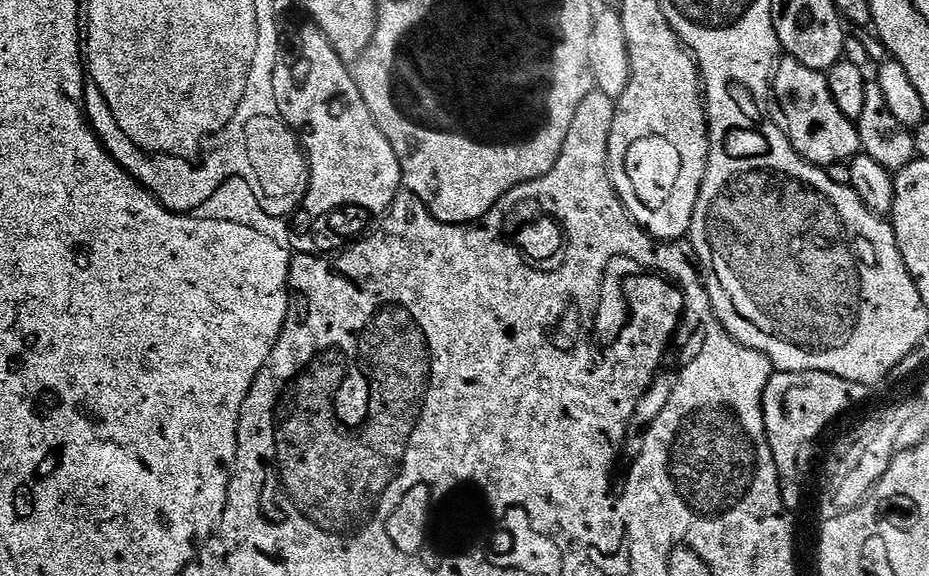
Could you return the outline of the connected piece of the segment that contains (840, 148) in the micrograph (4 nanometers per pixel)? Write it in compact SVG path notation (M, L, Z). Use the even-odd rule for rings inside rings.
M784 58L774 69L770 87L776 91L784 116L788 119L786 131L794 150L809 164L827 166L851 161L861 151L860 130L853 121L838 110L838 102L830 94L827 75L799 64L797 60Z

